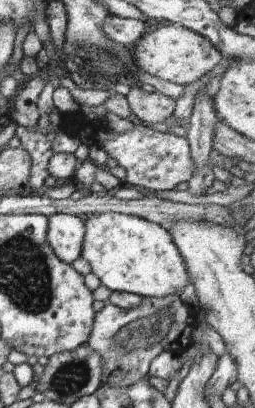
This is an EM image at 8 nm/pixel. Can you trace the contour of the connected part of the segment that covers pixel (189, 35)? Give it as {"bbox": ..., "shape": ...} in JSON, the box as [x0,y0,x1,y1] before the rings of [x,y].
{"bbox":[131,24,222,86],"shape":[[[177,24],[148,29],[131,51],[132,58],[141,71],[183,86],[198,81],[222,59],[221,52],[205,36]]]}

